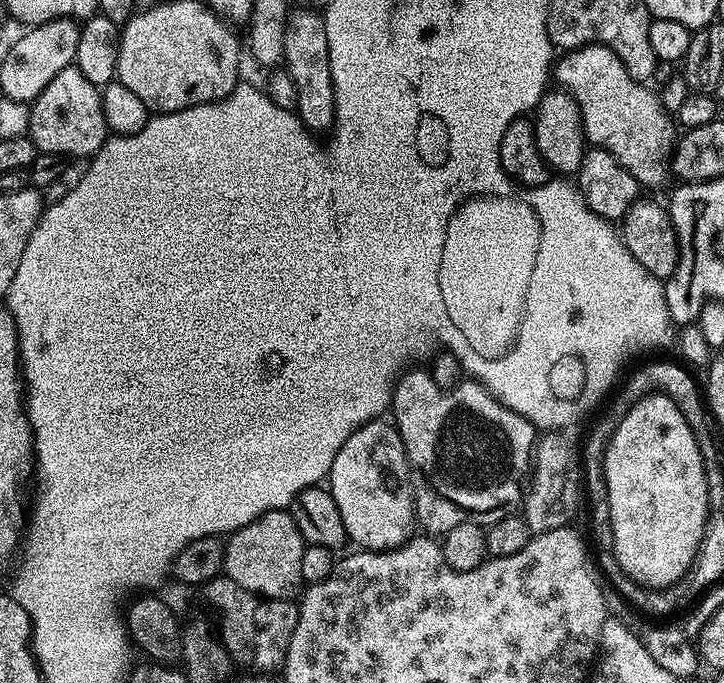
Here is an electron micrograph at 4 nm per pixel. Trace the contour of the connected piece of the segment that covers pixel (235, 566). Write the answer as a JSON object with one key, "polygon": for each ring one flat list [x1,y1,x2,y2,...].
{"polygon":[[291,511,267,512,227,537,223,571,234,578,238,586,256,593,257,596,270,600,292,600,304,584,302,554,305,547,298,526,294,526]]}

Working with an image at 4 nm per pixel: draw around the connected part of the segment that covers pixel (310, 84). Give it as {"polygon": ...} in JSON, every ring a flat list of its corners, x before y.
{"polygon":[[304,8,301,12,293,11,288,17,288,25,284,31,283,67,288,67,288,76,292,79,292,88,296,91,295,111,300,121,309,130,316,128,331,129,336,119,336,99,332,89,330,74,330,58,326,42,326,26,324,17,319,11,311,12]]}

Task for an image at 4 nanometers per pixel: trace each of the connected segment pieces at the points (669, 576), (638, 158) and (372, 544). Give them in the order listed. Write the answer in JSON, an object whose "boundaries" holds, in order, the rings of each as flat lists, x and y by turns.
{"boundaries":[[[663,394,644,396,616,420,616,428,604,449,604,491,608,521,612,527,611,551,633,585,644,590,663,590,687,576,708,522,708,483,704,456,678,405]],[[585,44,565,51,561,56,564,57,555,61,554,76,564,83,561,85,578,102,587,143,606,149,645,189,662,187,670,180,670,165,678,131,672,125,673,117,664,109,659,95,655,91,651,92,647,83,630,78,626,74,626,66,622,66,618,57,603,44]],[[377,418,363,424,358,430,342,442,342,450,338,450,338,458,334,458,334,466,326,477,327,487,338,506,338,514,342,514,342,526,345,537,356,543,355,547,370,552,386,552,389,548,399,548,408,543,414,528,414,476,410,471,408,455,395,423,387,419]]]}

